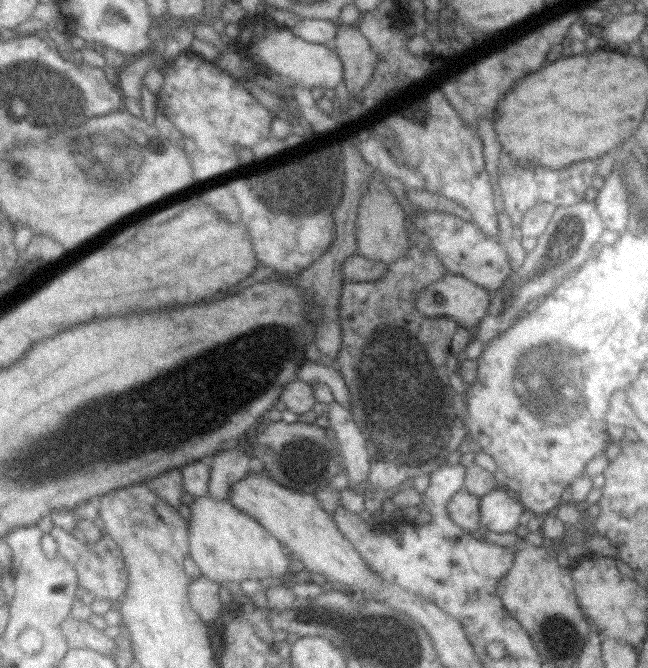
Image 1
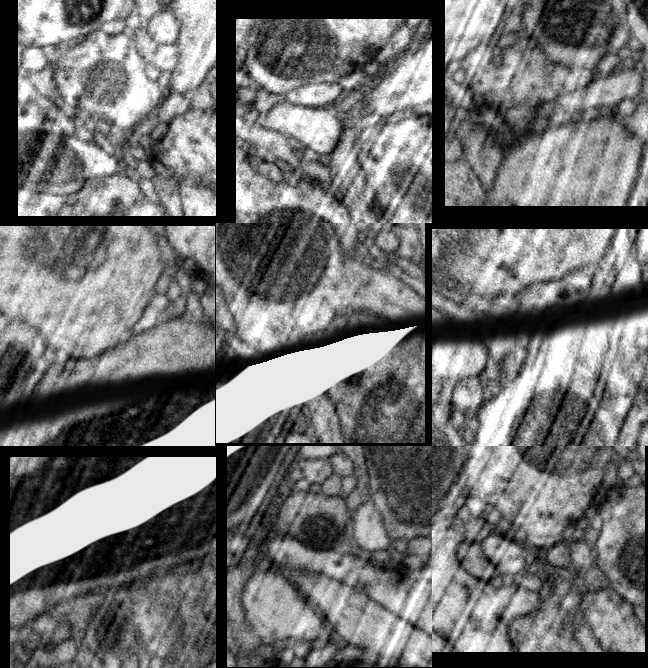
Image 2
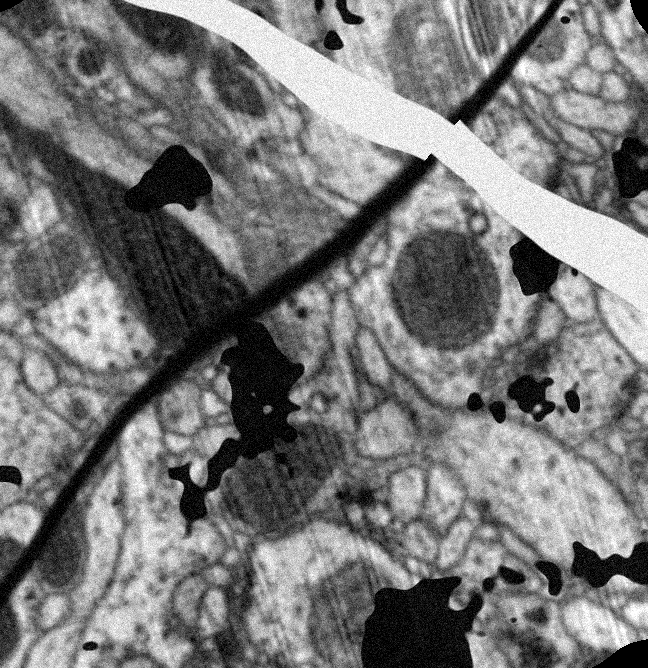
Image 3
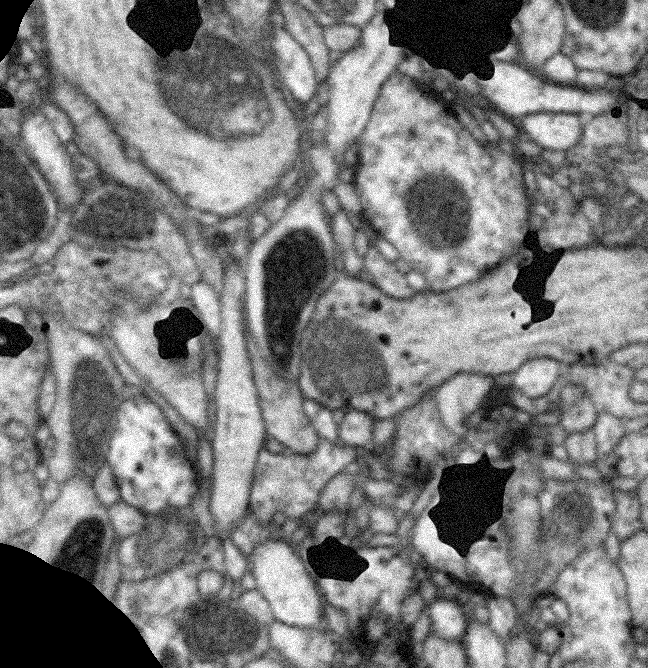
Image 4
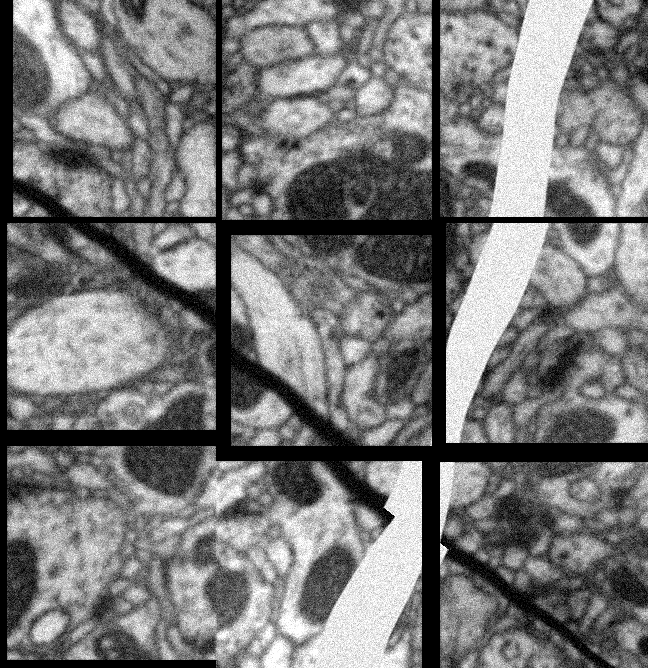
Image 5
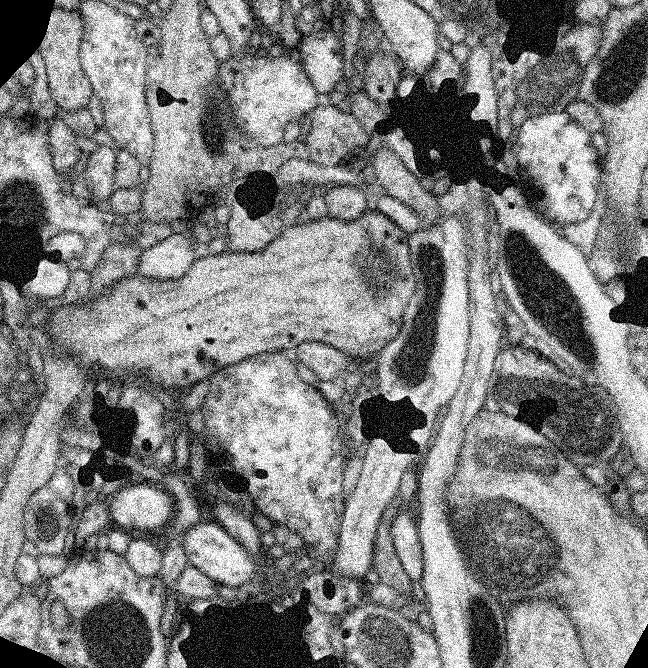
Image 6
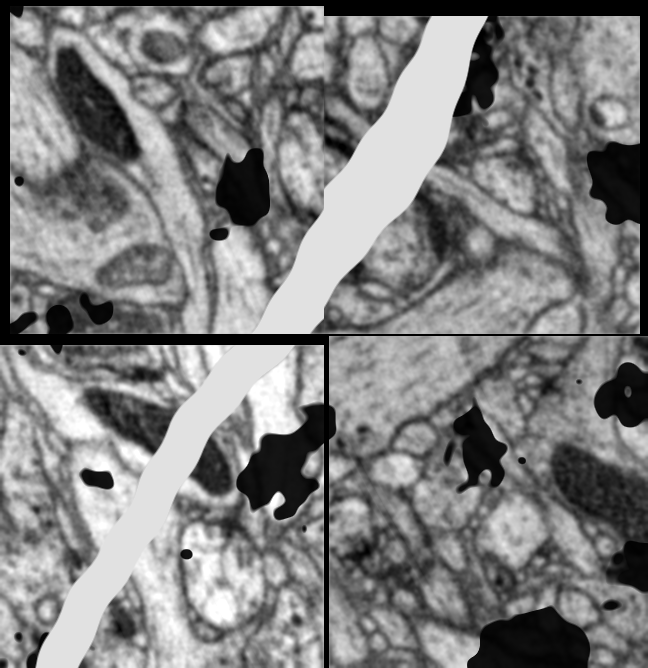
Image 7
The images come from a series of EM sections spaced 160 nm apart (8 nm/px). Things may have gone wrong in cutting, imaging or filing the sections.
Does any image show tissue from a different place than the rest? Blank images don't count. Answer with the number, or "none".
5

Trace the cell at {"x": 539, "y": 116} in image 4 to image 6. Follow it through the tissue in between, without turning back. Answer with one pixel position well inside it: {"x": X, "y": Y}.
{"x": 141, "y": 505}

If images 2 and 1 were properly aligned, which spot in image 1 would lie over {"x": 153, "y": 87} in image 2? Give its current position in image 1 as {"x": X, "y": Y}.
{"x": 164, "y": 34}

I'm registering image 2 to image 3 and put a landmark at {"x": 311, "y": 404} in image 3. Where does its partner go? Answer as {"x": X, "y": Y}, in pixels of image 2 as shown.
{"x": 347, "y": 404}

